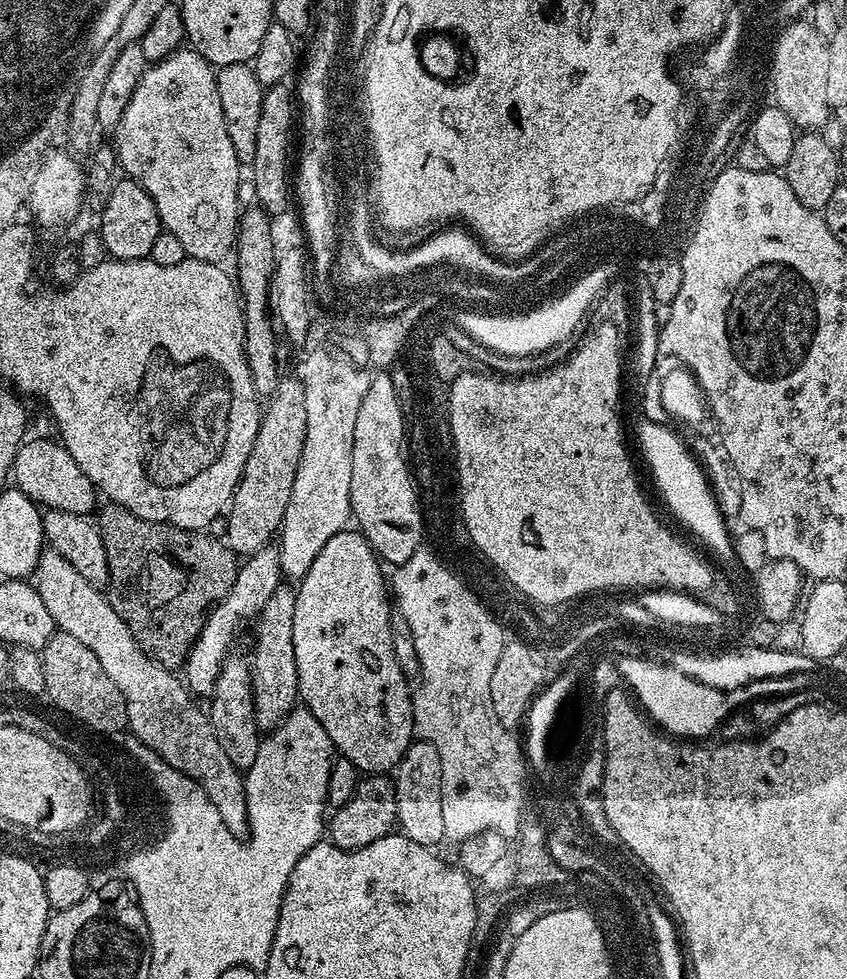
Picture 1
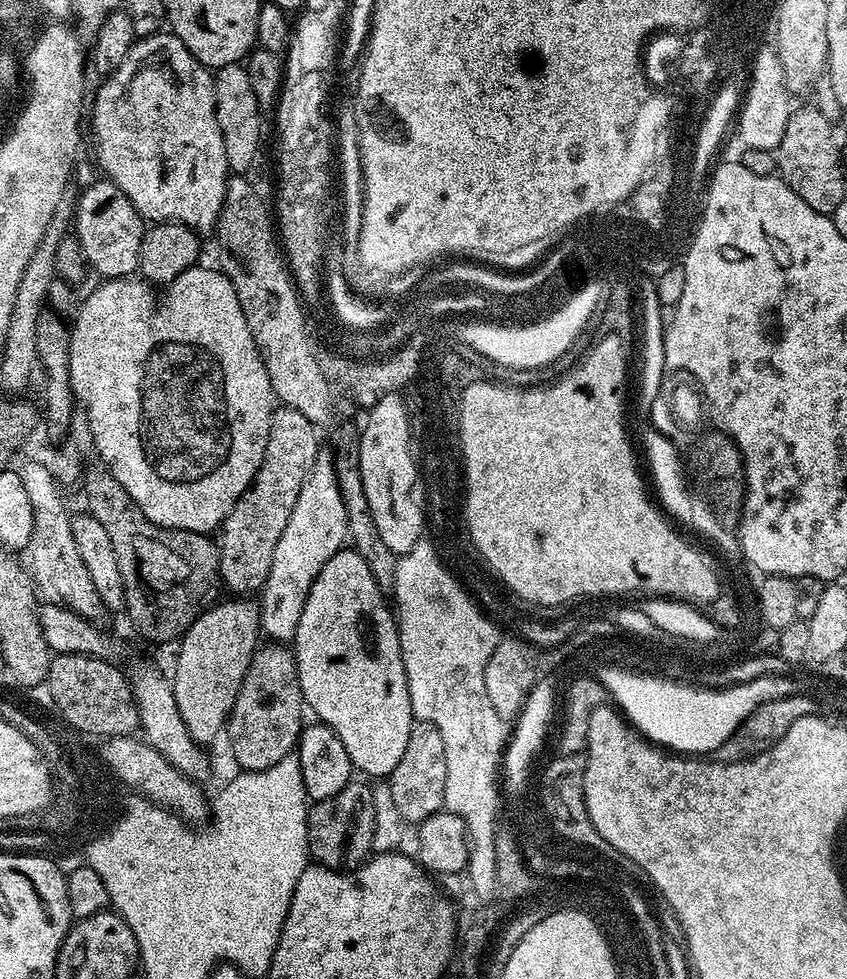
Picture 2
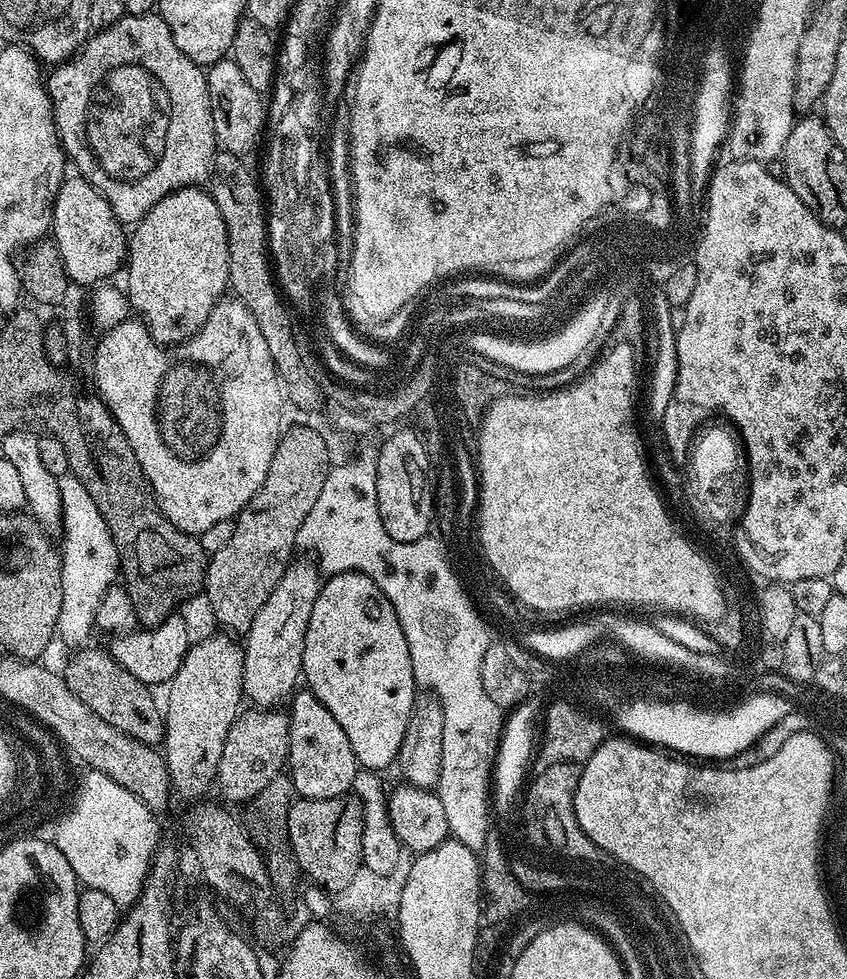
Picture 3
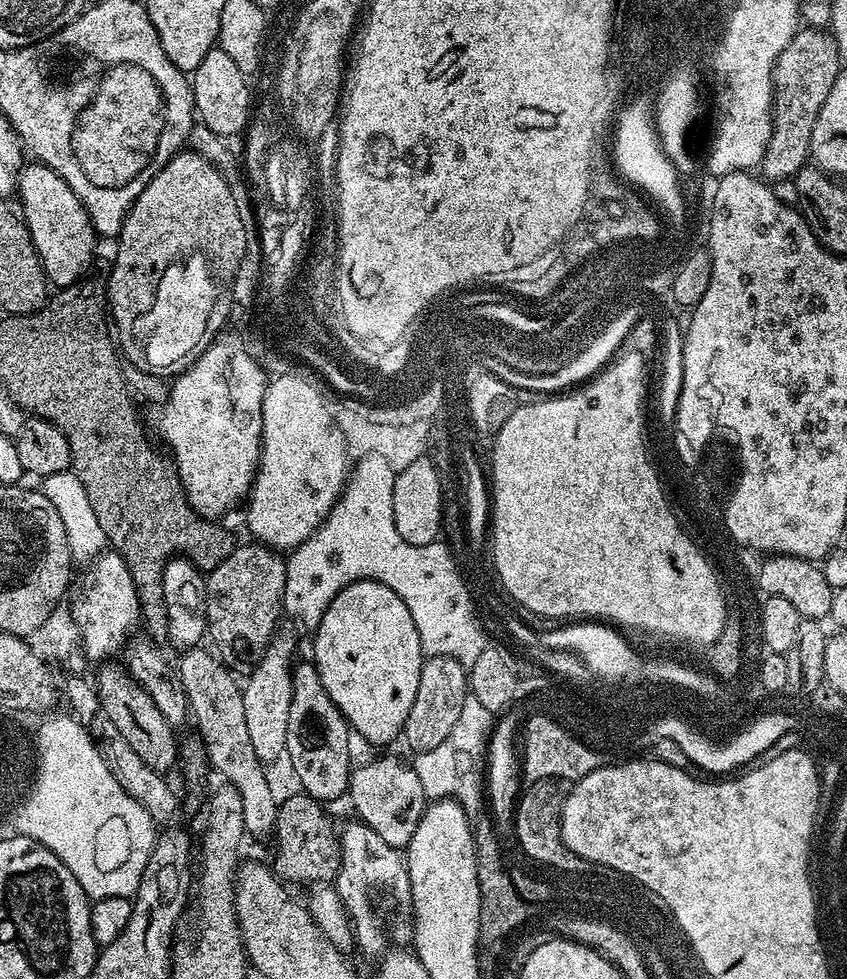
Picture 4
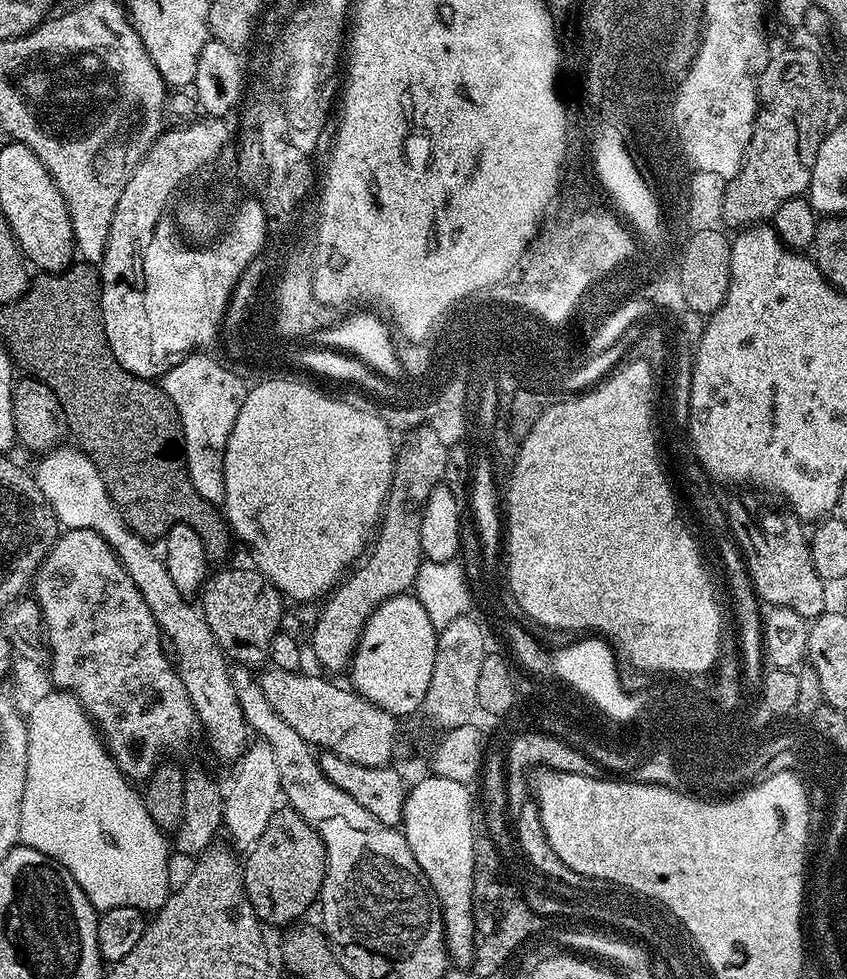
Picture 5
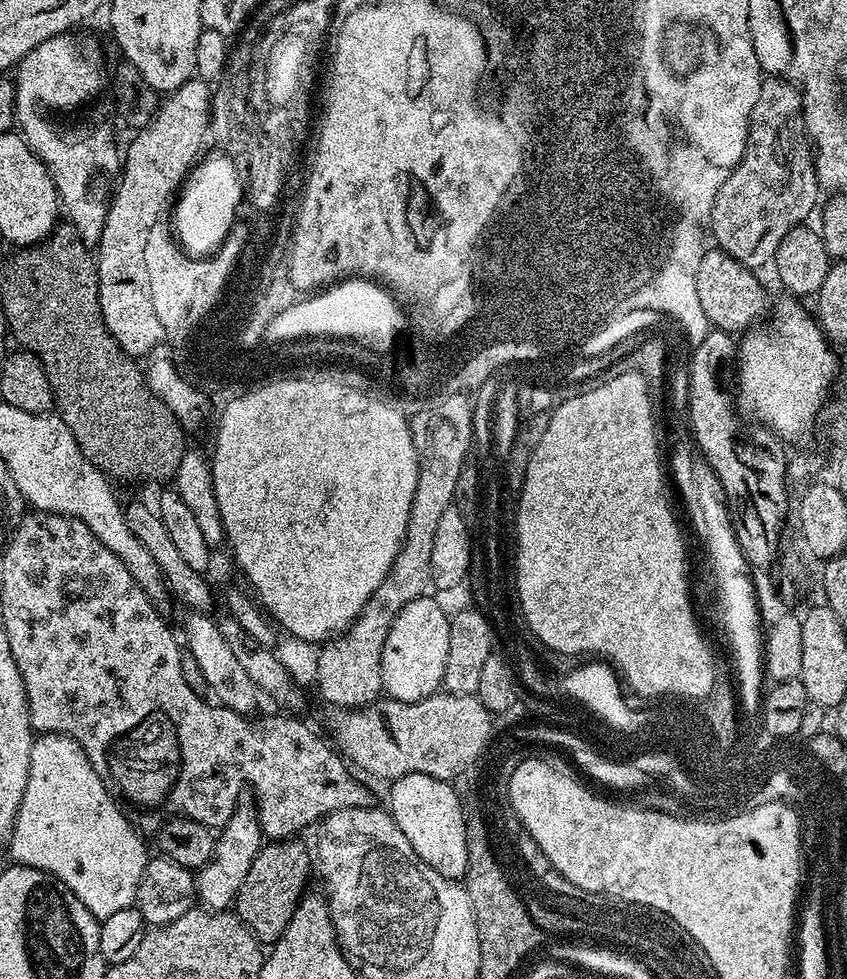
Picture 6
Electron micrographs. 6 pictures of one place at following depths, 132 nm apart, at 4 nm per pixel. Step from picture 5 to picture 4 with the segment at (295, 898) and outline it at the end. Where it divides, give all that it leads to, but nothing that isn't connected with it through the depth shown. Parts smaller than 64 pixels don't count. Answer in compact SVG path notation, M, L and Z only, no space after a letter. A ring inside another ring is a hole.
M307 794L288 796L279 801L276 809L276 864L274 871L285 881L296 884L320 886L335 881L340 869L340 837L338 828L332 825L323 803Z

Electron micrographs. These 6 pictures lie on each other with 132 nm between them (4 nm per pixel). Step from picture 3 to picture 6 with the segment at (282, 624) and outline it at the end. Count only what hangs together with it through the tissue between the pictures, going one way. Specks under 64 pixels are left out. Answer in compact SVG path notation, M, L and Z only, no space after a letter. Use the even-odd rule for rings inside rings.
M241 802L236 805L234 814L230 814L230 818L224 823L223 828L219 829L212 859L195 873L195 899L205 909L213 912L231 909L238 890L242 886L242 882L246 882L246 874L250 874L250 866L260 853L261 847L262 833L256 809L251 803Z

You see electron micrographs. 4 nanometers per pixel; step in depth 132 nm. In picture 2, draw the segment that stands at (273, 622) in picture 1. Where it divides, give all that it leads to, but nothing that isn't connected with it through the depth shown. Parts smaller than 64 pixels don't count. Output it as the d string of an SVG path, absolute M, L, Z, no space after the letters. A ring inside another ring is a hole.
M284 642L261 643L252 655L246 678L242 678L238 698L234 698L232 713L228 716L226 725L226 740L228 736L229 742L232 743L232 756L237 764L235 767L245 772L270 770L270 766L282 762L282 758L293 755L300 743L304 716L306 717L306 705L302 686L298 682L295 651Z

